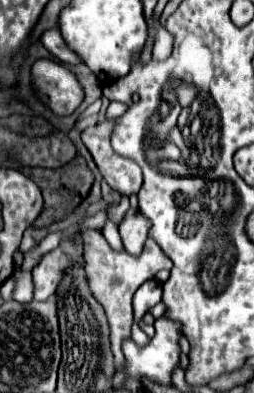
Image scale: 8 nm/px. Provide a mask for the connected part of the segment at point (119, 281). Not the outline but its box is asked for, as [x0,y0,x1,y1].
[84,229,172,369]

